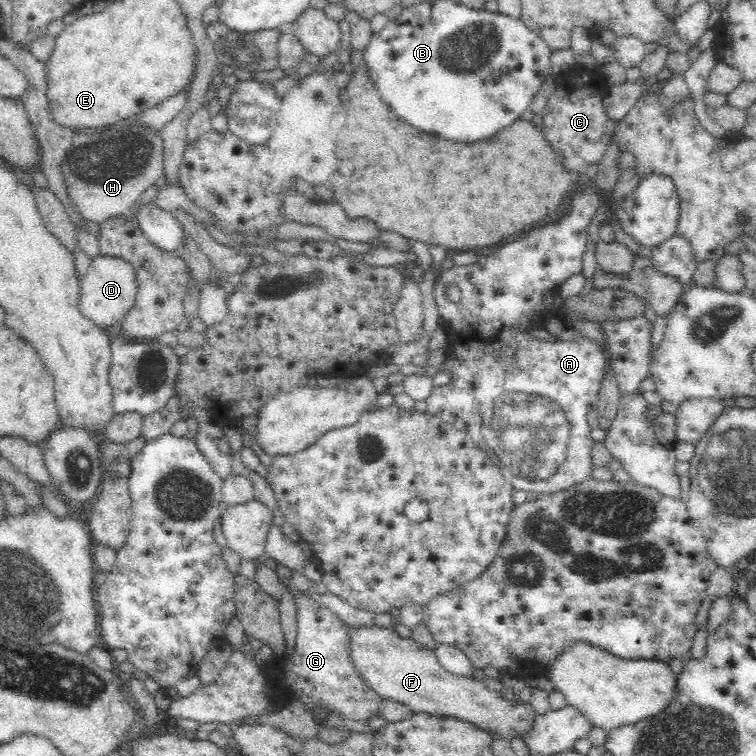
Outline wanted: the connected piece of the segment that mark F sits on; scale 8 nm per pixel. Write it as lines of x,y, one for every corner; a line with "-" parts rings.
360,625
348,628
351,632
351,662
364,683
382,699
404,704
414,713
428,713
456,717
499,734
505,740
513,736
527,736
534,724
535,710
529,702
506,703
498,693
484,687
482,681
472,677
457,676
443,669
433,650
423,647
412,638
401,638
393,627

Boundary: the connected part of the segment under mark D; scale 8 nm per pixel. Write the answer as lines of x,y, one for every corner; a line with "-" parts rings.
102,254
92,257
79,285
79,311
101,329
107,330
110,326
119,324
135,304
137,296
135,270
123,258

